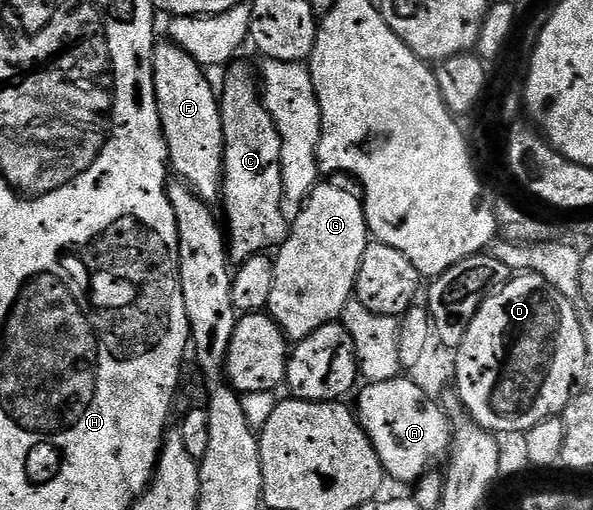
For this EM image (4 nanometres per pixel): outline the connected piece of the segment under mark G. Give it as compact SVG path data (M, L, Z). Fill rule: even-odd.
M315 185L310 196L301 202L299 209L302 210L292 217L285 241L277 246L274 257L274 286L268 312L291 342L300 342L320 327L337 322L346 304L354 297L354 284L358 278L360 263L372 240L370 228L366 226L363 198L355 193L342 185Z

